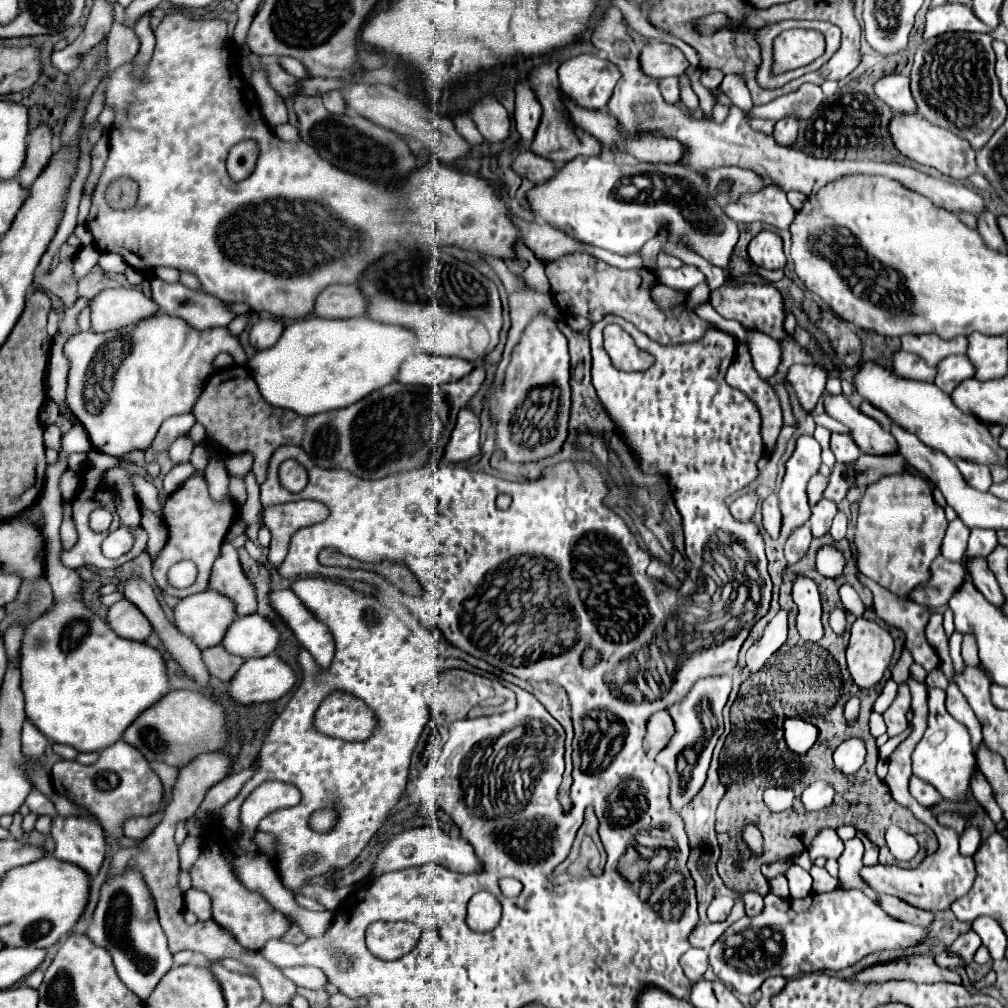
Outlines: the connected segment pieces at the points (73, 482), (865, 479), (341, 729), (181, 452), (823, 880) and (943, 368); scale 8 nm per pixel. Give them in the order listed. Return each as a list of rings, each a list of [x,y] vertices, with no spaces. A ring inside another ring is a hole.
[[[68,469],[65,473],[63,473],[62,477],[60,477],[60,491],[62,491],[62,499],[66,499],[66,501],[72,501],[72,497],[77,495],[81,491],[82,487],[82,478],[72,470]]]
[[[862,453],[860,459],[854,463],[834,465],[824,497],[834,503],[840,503],[850,485],[858,485],[858,487],[870,485],[884,475],[900,473],[900,471],[904,471],[904,457],[900,453],[896,455],[864,455]]]
[[[336,691],[318,707],[314,715],[314,727],[328,737],[364,741],[374,731],[376,719],[360,699]]]
[[[186,435],[186,437],[180,437],[172,443],[168,455],[170,459],[174,461],[174,465],[180,465],[180,463],[188,463],[190,461],[190,455],[192,455],[192,449],[194,449],[194,443],[192,439]]]
[[[811,867],[810,875],[812,876],[812,892],[824,893],[824,891],[832,891],[838,885],[838,879],[832,877],[826,869],[820,867]]]
[[[952,355],[938,363],[938,373],[934,383],[940,383],[940,389],[950,395],[958,383],[962,383],[964,379],[970,379],[972,375],[974,375],[974,367],[970,365],[968,357]]]

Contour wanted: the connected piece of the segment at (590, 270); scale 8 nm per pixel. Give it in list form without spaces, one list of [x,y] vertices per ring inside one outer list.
[[[584,252],[566,254],[546,265],[546,277],[550,281],[550,289],[558,301],[558,305],[574,315],[582,315],[588,321],[596,323],[602,319],[602,315],[612,313],[620,315],[622,319],[634,323],[642,333],[650,335],[660,345],[678,345],[686,343],[686,331],[688,341],[700,339],[704,331],[710,327],[710,323],[702,321],[698,315],[694,315],[686,303],[674,305],[670,309],[658,309],[658,303],[653,301],[652,289],[660,283],[656,275],[650,269],[630,269],[622,271],[616,267],[610,267],[604,261]]]

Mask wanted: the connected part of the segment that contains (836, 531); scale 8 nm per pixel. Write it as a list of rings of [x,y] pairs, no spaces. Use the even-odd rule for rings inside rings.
[[[838,513],[838,515],[834,517],[834,523],[832,523],[832,527],[830,527],[830,535],[832,535],[834,541],[840,541],[840,539],[846,537],[846,523],[848,523],[848,519],[846,519],[844,513]]]

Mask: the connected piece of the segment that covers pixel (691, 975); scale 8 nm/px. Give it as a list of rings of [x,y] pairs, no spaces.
[[[688,949],[682,959],[680,959],[680,965],[686,973],[686,977],[696,983],[698,979],[702,979],[706,967],[708,967],[708,961],[706,961],[706,951],[702,949]]]

